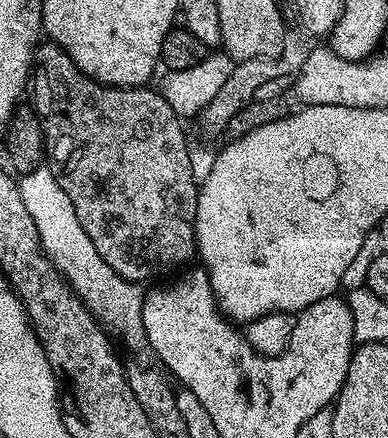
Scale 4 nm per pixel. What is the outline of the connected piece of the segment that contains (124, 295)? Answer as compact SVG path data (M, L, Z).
M40 167L31 173L22 174L21 188L25 207L29 207L29 215L36 217L39 222L39 238L43 241L43 252L48 259L66 277L68 285L84 301L96 321L108 330L120 329L129 344L142 346L145 341L144 294L136 282L126 281L109 267L109 263L105 263L105 259L101 259L97 247L93 247L93 239L89 239L89 235L85 235L85 227L77 223L77 211L73 211L69 195L61 191L58 176L52 170L50 173L47 167Z

